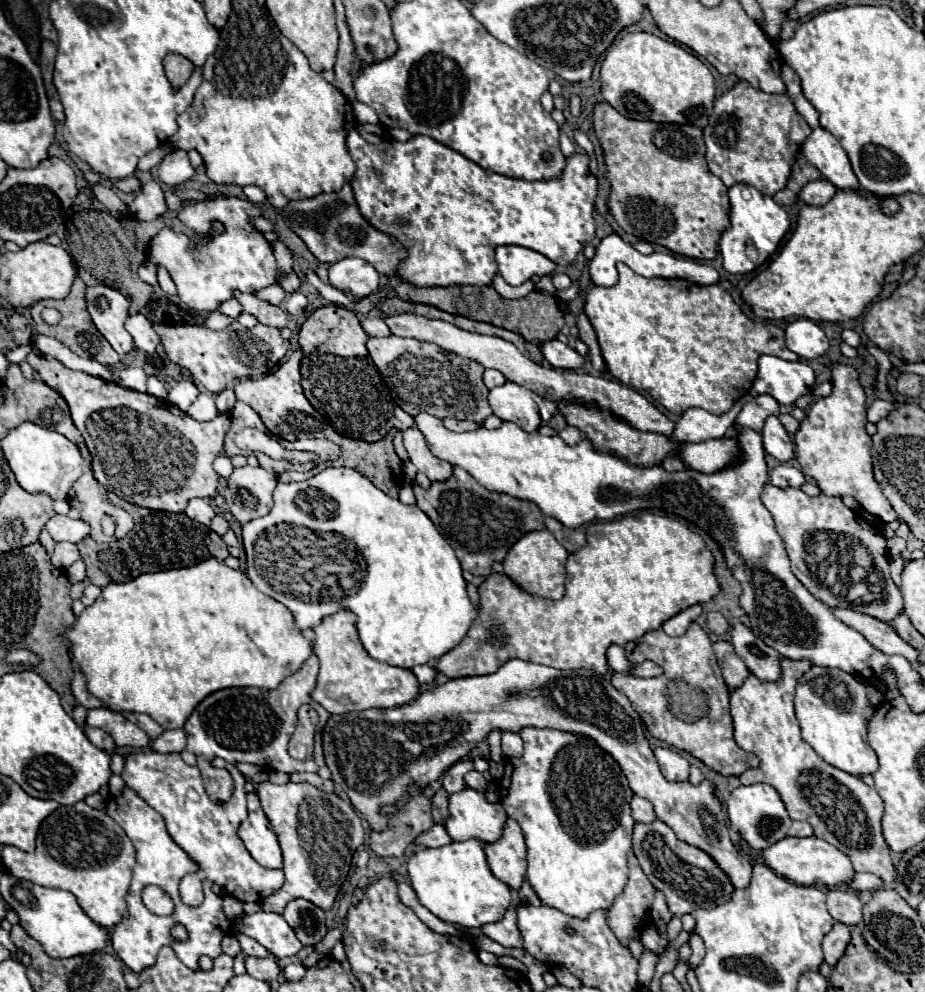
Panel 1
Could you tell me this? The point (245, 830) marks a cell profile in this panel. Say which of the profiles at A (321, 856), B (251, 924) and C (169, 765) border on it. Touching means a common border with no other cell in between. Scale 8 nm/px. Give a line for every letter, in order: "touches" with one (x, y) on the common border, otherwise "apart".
A: touches (270, 828)
B: apart
C: touches (244, 844)

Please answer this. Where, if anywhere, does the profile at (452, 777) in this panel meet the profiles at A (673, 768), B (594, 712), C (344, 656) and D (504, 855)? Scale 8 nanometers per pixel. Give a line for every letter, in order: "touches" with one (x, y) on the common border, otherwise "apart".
A: apart
B: touches (457, 761)
C: apart
D: apart

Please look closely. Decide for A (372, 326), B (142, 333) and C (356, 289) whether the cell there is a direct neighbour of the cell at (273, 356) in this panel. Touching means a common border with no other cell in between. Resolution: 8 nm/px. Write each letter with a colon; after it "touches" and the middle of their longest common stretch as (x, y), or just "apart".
A: apart
B: touches (156, 333)
C: apart

